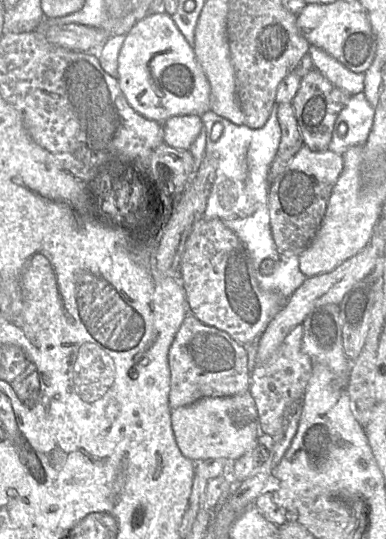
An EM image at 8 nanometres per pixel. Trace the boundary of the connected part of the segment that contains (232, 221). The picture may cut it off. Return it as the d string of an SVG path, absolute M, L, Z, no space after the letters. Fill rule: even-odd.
M275 102L266 123L256 129L245 124L236 125L213 111L207 111L200 116L206 127L205 155L213 156L218 161L204 218L220 219L239 237L248 251L259 286L265 291L276 292L286 302L307 277L299 268L298 256L284 256L279 253L270 227L268 209L270 183L267 176L281 139L281 128L277 119L278 106L279 104ZM215 123L220 123L224 127L217 140L211 138Z

